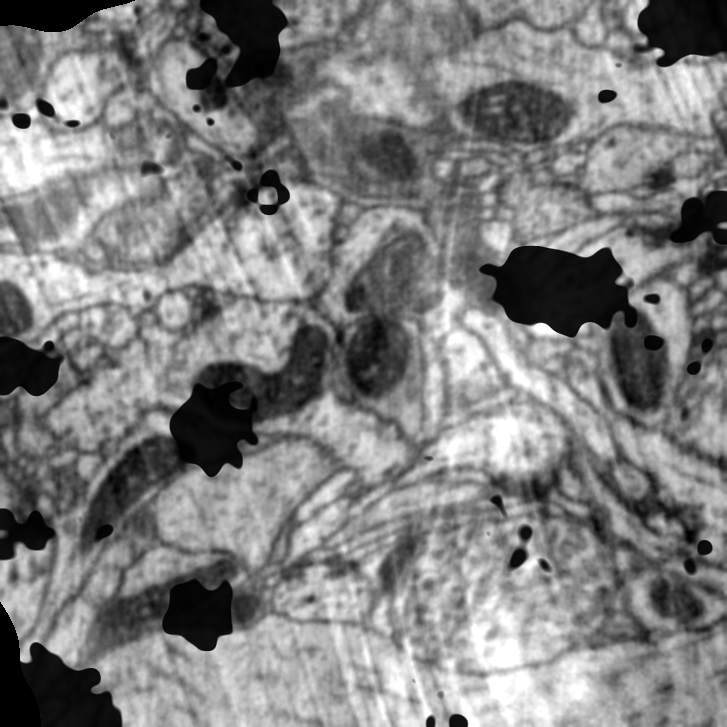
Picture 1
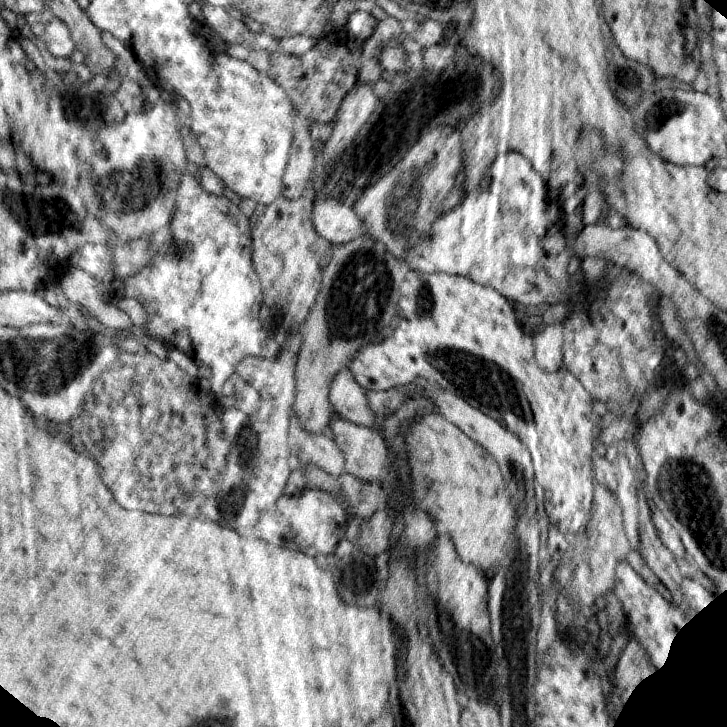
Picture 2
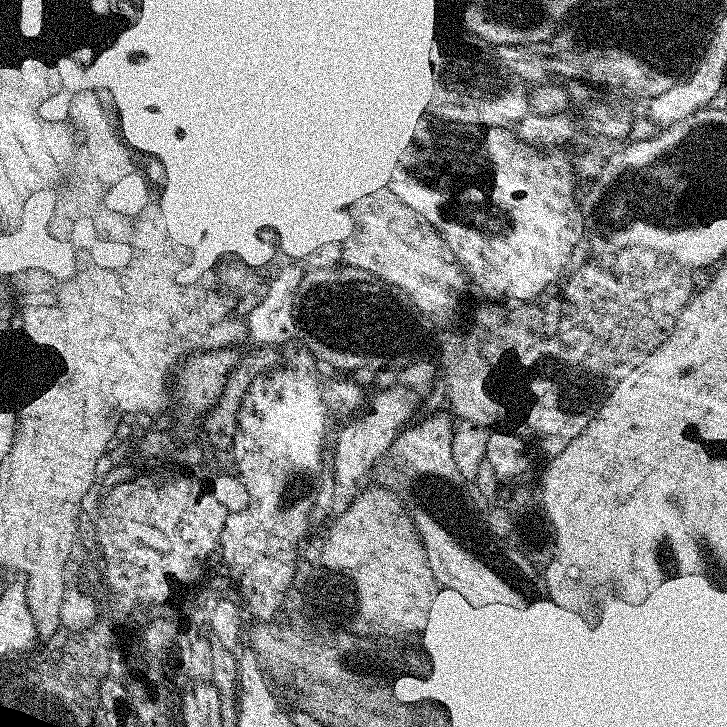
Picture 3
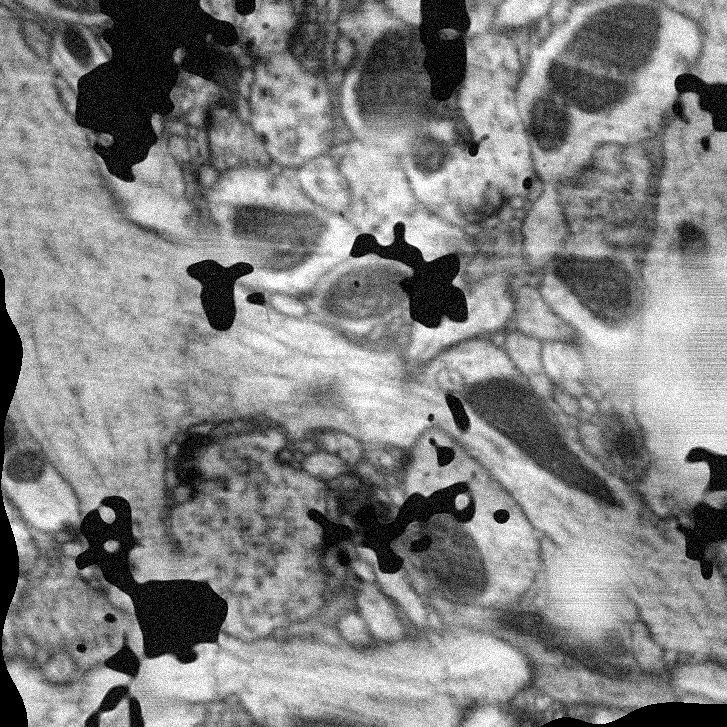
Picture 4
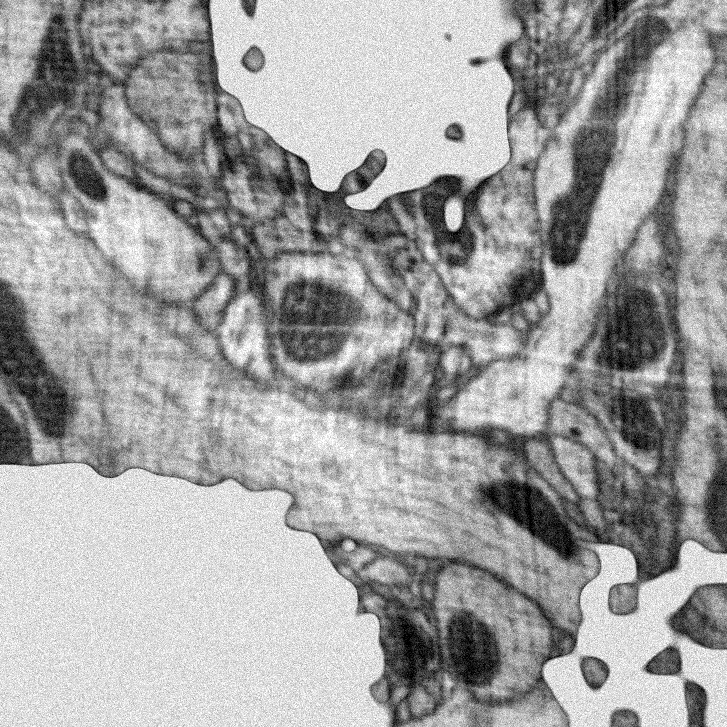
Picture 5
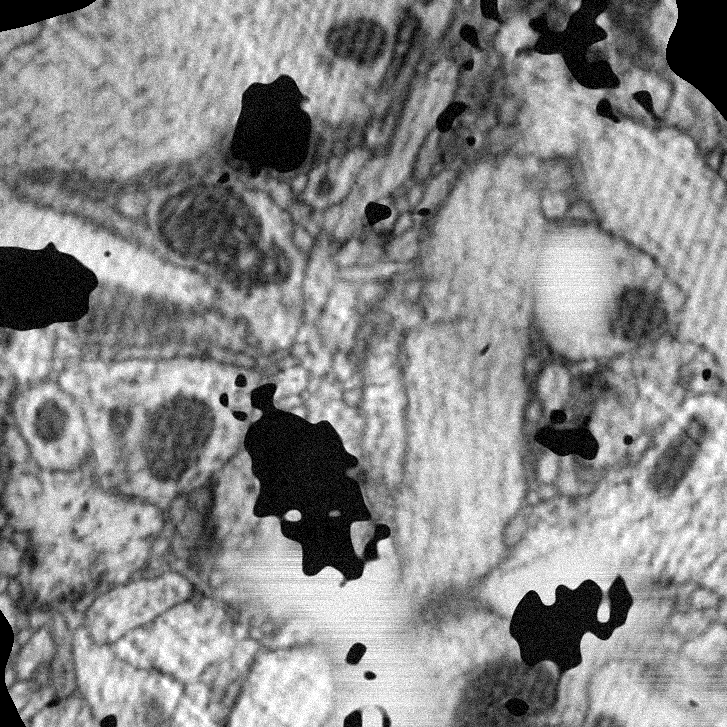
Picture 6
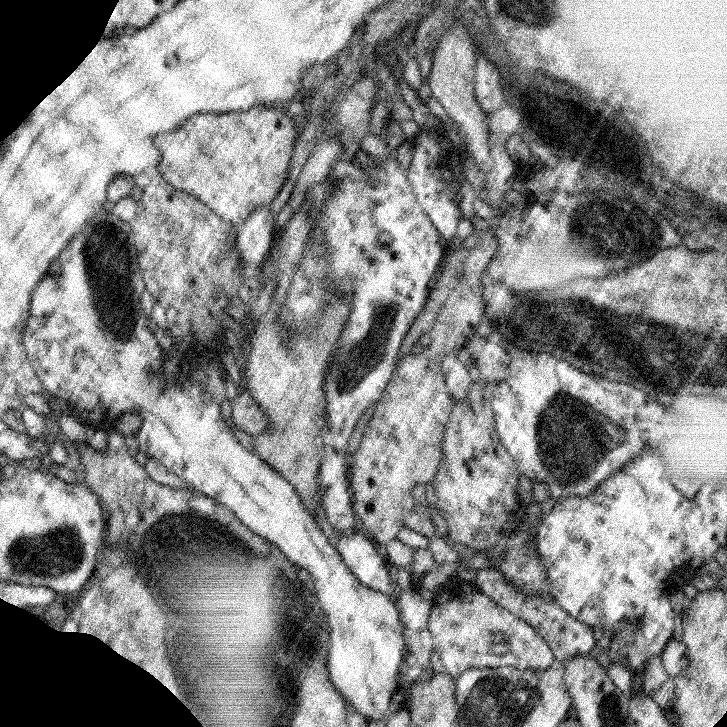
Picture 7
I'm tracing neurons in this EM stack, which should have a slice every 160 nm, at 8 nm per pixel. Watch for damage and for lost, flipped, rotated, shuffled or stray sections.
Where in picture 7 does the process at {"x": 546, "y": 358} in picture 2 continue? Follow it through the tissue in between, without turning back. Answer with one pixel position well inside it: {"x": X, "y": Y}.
{"x": 254, "y": 234}

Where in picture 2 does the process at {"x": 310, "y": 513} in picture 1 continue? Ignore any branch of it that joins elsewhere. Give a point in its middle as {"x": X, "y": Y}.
{"x": 348, "y": 399}

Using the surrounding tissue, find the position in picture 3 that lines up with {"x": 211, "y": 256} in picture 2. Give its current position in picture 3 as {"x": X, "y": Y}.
{"x": 442, "y": 191}

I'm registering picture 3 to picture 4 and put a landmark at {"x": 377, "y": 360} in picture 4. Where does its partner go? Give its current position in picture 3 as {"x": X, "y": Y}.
{"x": 342, "y": 400}

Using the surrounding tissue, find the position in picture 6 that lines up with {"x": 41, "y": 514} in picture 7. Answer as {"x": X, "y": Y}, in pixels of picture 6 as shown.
{"x": 635, "y": 697}

